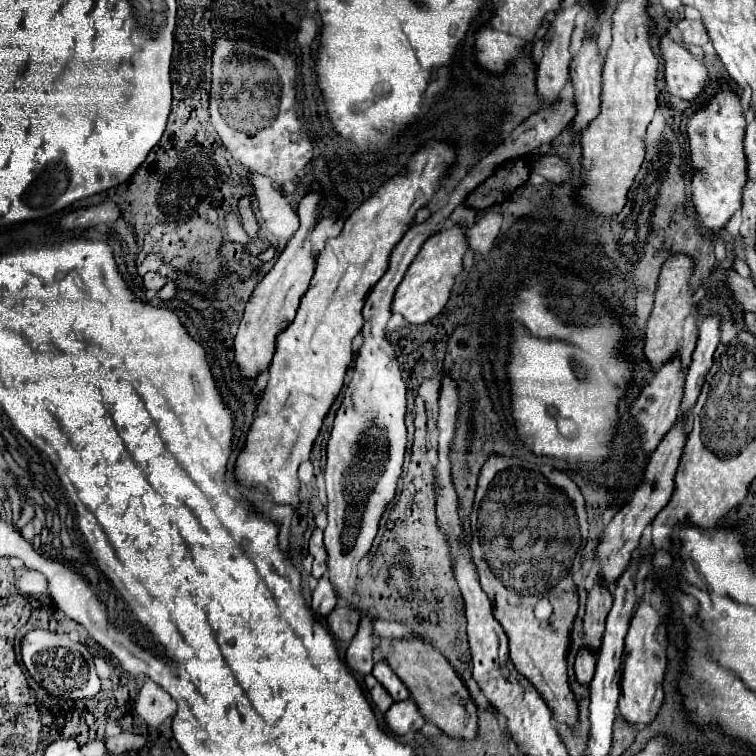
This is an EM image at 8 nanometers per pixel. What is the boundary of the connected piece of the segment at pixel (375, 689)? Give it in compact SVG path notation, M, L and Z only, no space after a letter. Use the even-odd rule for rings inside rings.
M366 675L366 677L364 677L364 683L366 683L366 689L368 689L368 693L370 693L374 705L384 713L384 711L394 703L394 701L388 697L388 691L386 691L372 675Z

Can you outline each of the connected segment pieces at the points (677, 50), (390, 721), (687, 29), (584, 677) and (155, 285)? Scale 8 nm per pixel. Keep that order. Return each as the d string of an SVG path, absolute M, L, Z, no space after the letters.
M660 35L658 47L660 57L664 59L664 79L668 93L678 95L686 101L698 97L704 91L708 79L704 63L694 59L684 47L674 43L668 35Z
M406 699L406 701L398 701L394 703L386 715L384 715L384 721L388 725L388 729L396 735L404 735L408 733L410 729L420 729L424 725L424 717L418 713L416 709L416 703L412 699Z
M682 19L682 21L678 23L678 29L680 29L680 33L682 33L682 39L684 39L686 43L690 43L690 45L700 45L700 47L702 47L704 43L708 43L708 33L706 33L702 21Z
M582 647L578 657L576 657L576 663L574 663L578 681L580 683L590 683L592 675L594 675L594 667L596 667L596 655L592 651L588 651L588 647Z
M146 273L144 275L144 289L152 289L152 291L160 291L164 287L166 279L160 277L158 273Z

